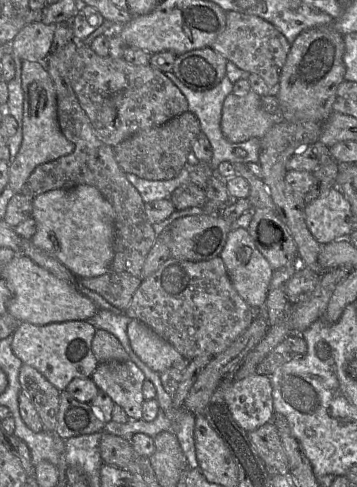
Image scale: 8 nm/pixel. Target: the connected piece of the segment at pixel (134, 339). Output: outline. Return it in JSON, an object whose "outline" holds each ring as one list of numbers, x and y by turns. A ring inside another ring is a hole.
{"outline":[[137,319,128,323,127,335,134,353,155,372,162,373,184,359,170,342]]}

